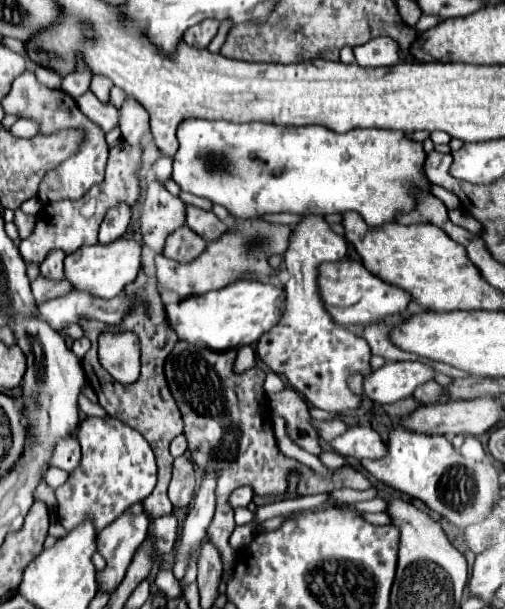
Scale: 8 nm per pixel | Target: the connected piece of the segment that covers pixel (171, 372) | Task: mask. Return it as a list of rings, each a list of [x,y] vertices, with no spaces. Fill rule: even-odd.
[[[177,341],[177,345],[173,347],[171,355],[165,359],[165,377],[167,377],[167,385],[171,389],[173,399],[177,401],[177,407],[183,415],[183,435],[187,439],[189,445],[189,453],[191,453],[191,461],[201,467],[205,473],[215,473],[217,477],[217,487],[215,487],[215,495],[217,495],[217,511],[213,517],[213,523],[209,525],[209,539],[217,541],[217,547],[221,549],[221,555],[225,559],[225,571],[235,567],[235,551],[229,545],[229,537],[231,537],[231,525],[229,525],[229,503],[227,497],[233,489],[249,485],[251,489],[255,489],[257,495],[267,495],[267,493],[285,493],[287,485],[289,485],[289,475],[293,471],[300,473],[300,481],[298,483],[297,492],[299,496],[313,495],[318,493],[331,493],[335,489],[351,488],[355,491],[367,491],[371,489],[371,481],[361,475],[359,471],[355,471],[353,467],[341,467],[335,471],[335,475],[331,479],[321,479],[315,473],[311,473],[305,465],[301,465],[299,461],[286,457],[283,453],[277,453],[277,441],[273,435],[273,423],[271,423],[271,415],[267,407],[267,397],[263,391],[263,379],[265,373],[255,367],[251,371],[245,371],[243,375],[235,375],[233,373],[233,363],[235,363],[237,351],[229,349],[229,351],[213,351],[213,349],[201,349],[195,347],[187,341]]]

